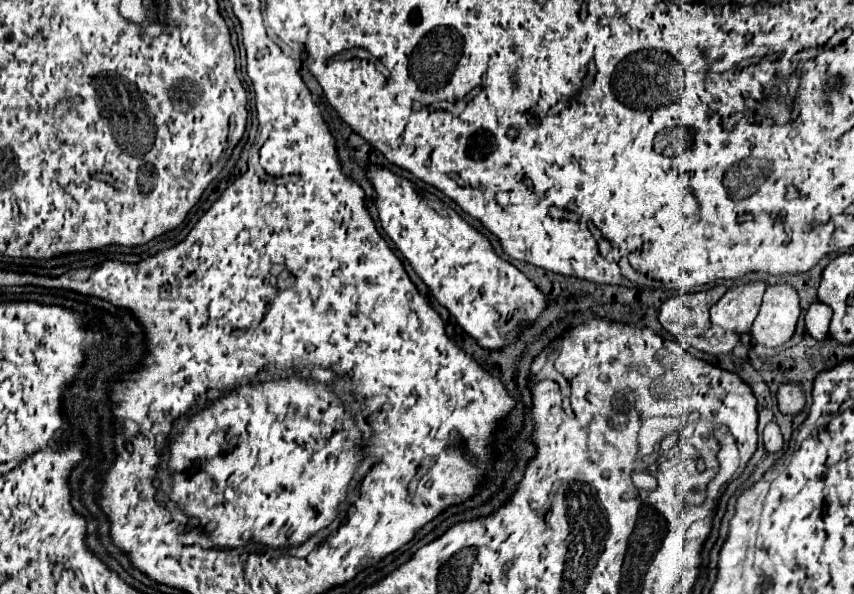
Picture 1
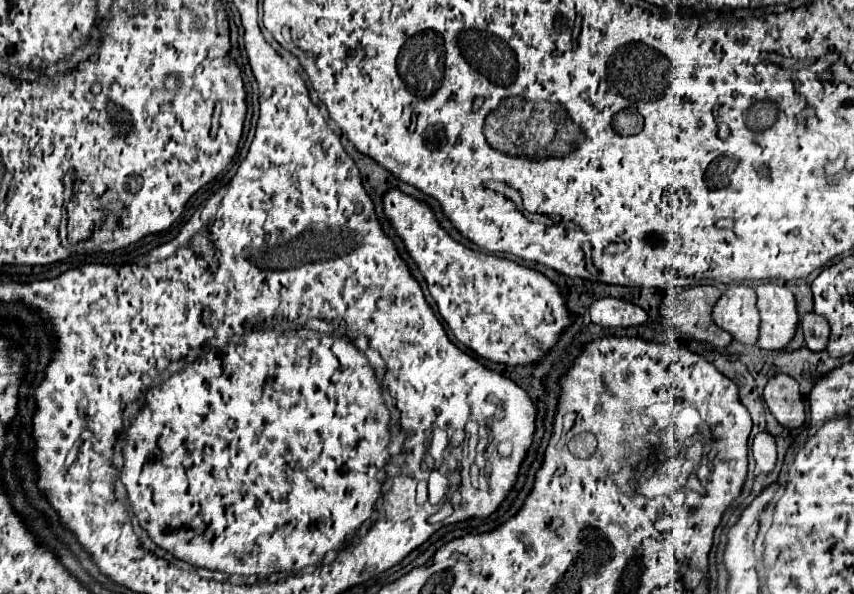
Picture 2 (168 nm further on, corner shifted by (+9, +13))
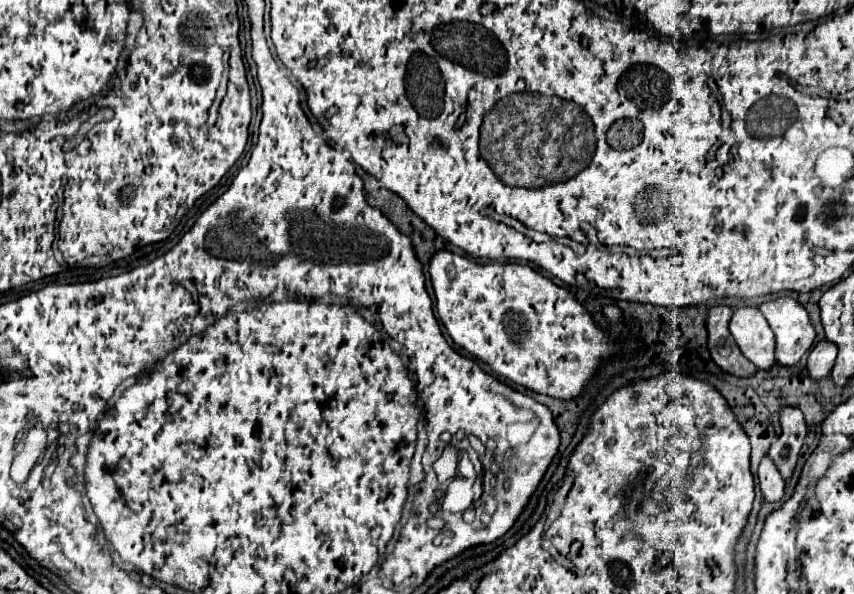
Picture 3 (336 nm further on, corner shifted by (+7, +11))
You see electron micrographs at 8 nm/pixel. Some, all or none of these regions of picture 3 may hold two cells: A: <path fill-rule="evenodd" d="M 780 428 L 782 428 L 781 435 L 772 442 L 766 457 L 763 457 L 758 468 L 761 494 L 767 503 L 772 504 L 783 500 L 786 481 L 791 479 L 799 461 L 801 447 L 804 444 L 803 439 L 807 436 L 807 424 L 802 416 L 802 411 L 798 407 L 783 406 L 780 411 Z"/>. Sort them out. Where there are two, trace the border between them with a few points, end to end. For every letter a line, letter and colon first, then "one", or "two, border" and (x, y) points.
A: two, border (766, 455), (776, 468), (785, 481)

